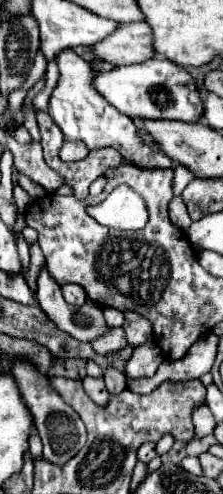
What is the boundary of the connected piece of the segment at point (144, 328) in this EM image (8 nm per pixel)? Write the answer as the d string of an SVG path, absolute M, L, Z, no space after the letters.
M126 311L124 313L124 333L126 333L126 339L130 345L142 345L146 341L152 339L152 327L150 327L150 321L144 319L142 315L138 313L132 313L132 311Z

